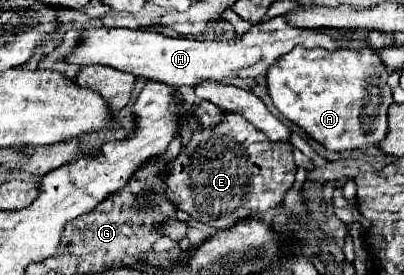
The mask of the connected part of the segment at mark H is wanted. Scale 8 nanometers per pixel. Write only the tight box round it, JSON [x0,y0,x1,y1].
[66,17,362,87]

